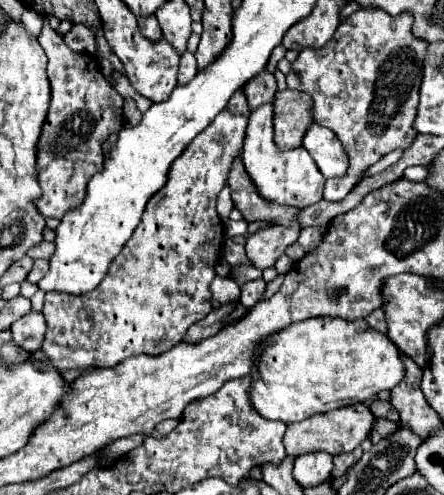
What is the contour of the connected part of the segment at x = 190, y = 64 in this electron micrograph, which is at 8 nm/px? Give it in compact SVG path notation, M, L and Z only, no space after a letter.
M183 52L181 56L181 64L179 64L179 76L177 76L177 84L185 86L189 84L197 74L197 62L195 56L191 52Z

